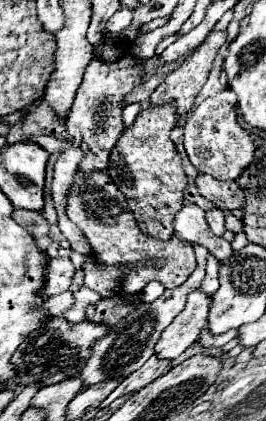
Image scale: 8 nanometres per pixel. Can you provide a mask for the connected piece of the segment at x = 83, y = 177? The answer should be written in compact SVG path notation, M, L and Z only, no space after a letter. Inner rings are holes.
M78 170L66 196L66 214L88 238L96 262L112 268L122 268L120 290L124 294L140 294L142 288L152 280L162 282L166 288L176 288L196 268L194 252L188 242L180 240L176 234L172 234L168 240L160 240L140 230L132 210L128 208L128 200L112 182L108 172ZM150 260L158 260L160 268L156 268Z

